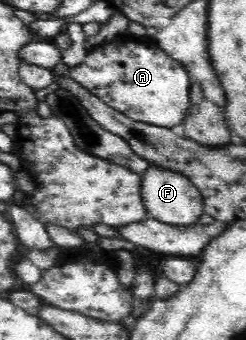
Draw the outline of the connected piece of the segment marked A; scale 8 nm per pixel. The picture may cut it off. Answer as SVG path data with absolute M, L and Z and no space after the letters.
M131 34L115 35L113 41L90 48L82 63L68 69L79 85L109 107L136 122L172 128L183 123L189 107L189 75L183 64L159 47L140 43Z

